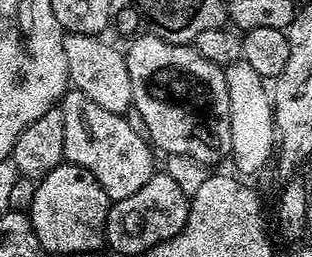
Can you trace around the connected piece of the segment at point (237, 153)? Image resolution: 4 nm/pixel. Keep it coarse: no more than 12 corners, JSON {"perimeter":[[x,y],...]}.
{"perimeter":[[236,60],[223,66],[230,91],[230,160],[256,173],[274,153],[265,78]]}

